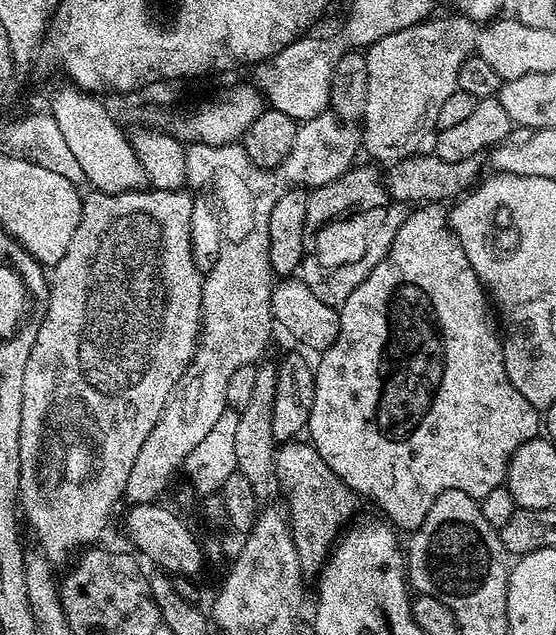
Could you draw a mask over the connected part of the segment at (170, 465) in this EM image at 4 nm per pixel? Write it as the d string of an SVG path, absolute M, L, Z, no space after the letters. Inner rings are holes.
M325 111L313 119L302 121L295 134L293 148L288 156L283 159L276 167L261 168L254 164L250 156L247 154L242 143L236 144L207 144L207 143L190 143L186 147L185 157L187 158L187 180L186 185L192 190L197 188L217 190L217 196L221 200L223 210L219 213L220 219L225 219L225 225L221 228L221 249L217 252L217 261L213 264L213 269L207 272L203 280L203 306L201 307L201 335L197 337L197 351L193 354L193 360L187 366L187 370L183 374L183 378L179 378L179 382L175 386L175 390L171 394L171 398L163 406L163 414L159 414L159 422L155 422L155 430L151 430L151 434L147 434L147 442L143 442L143 450L139 450L139 458L135 458L135 466L131 466L131 474L127 478L127 486L125 487L124 499L130 500L130 505L152 504L162 499L161 495L165 492L165 487L173 480L173 475L179 470L184 469L185 459L191 454L191 450L195 450L195 446L199 446L199 442L203 442L203 438L207 438L207 434L211 434L215 422L219 422L219 414L227 411L227 382L231 378L231 374L235 374L235 370L239 370L239 366L247 366L248 364L257 364L262 359L261 356L265 352L265 347L269 344L269 339L275 331L274 318L272 316L271 302L269 294L271 289L271 269L269 267L269 223L271 222L271 209L275 206L277 200L292 188L306 188L309 190L326 185L327 182L334 181L335 178L348 172L354 165L357 152L360 153L362 147L360 127L356 123L343 122L331 111Z

